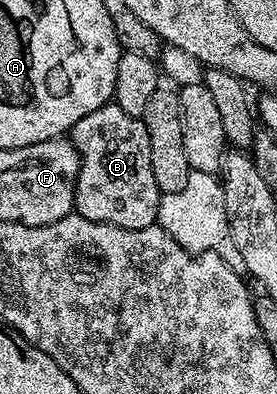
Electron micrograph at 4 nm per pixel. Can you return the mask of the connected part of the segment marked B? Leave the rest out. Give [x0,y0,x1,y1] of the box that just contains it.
[69,102,161,230]

